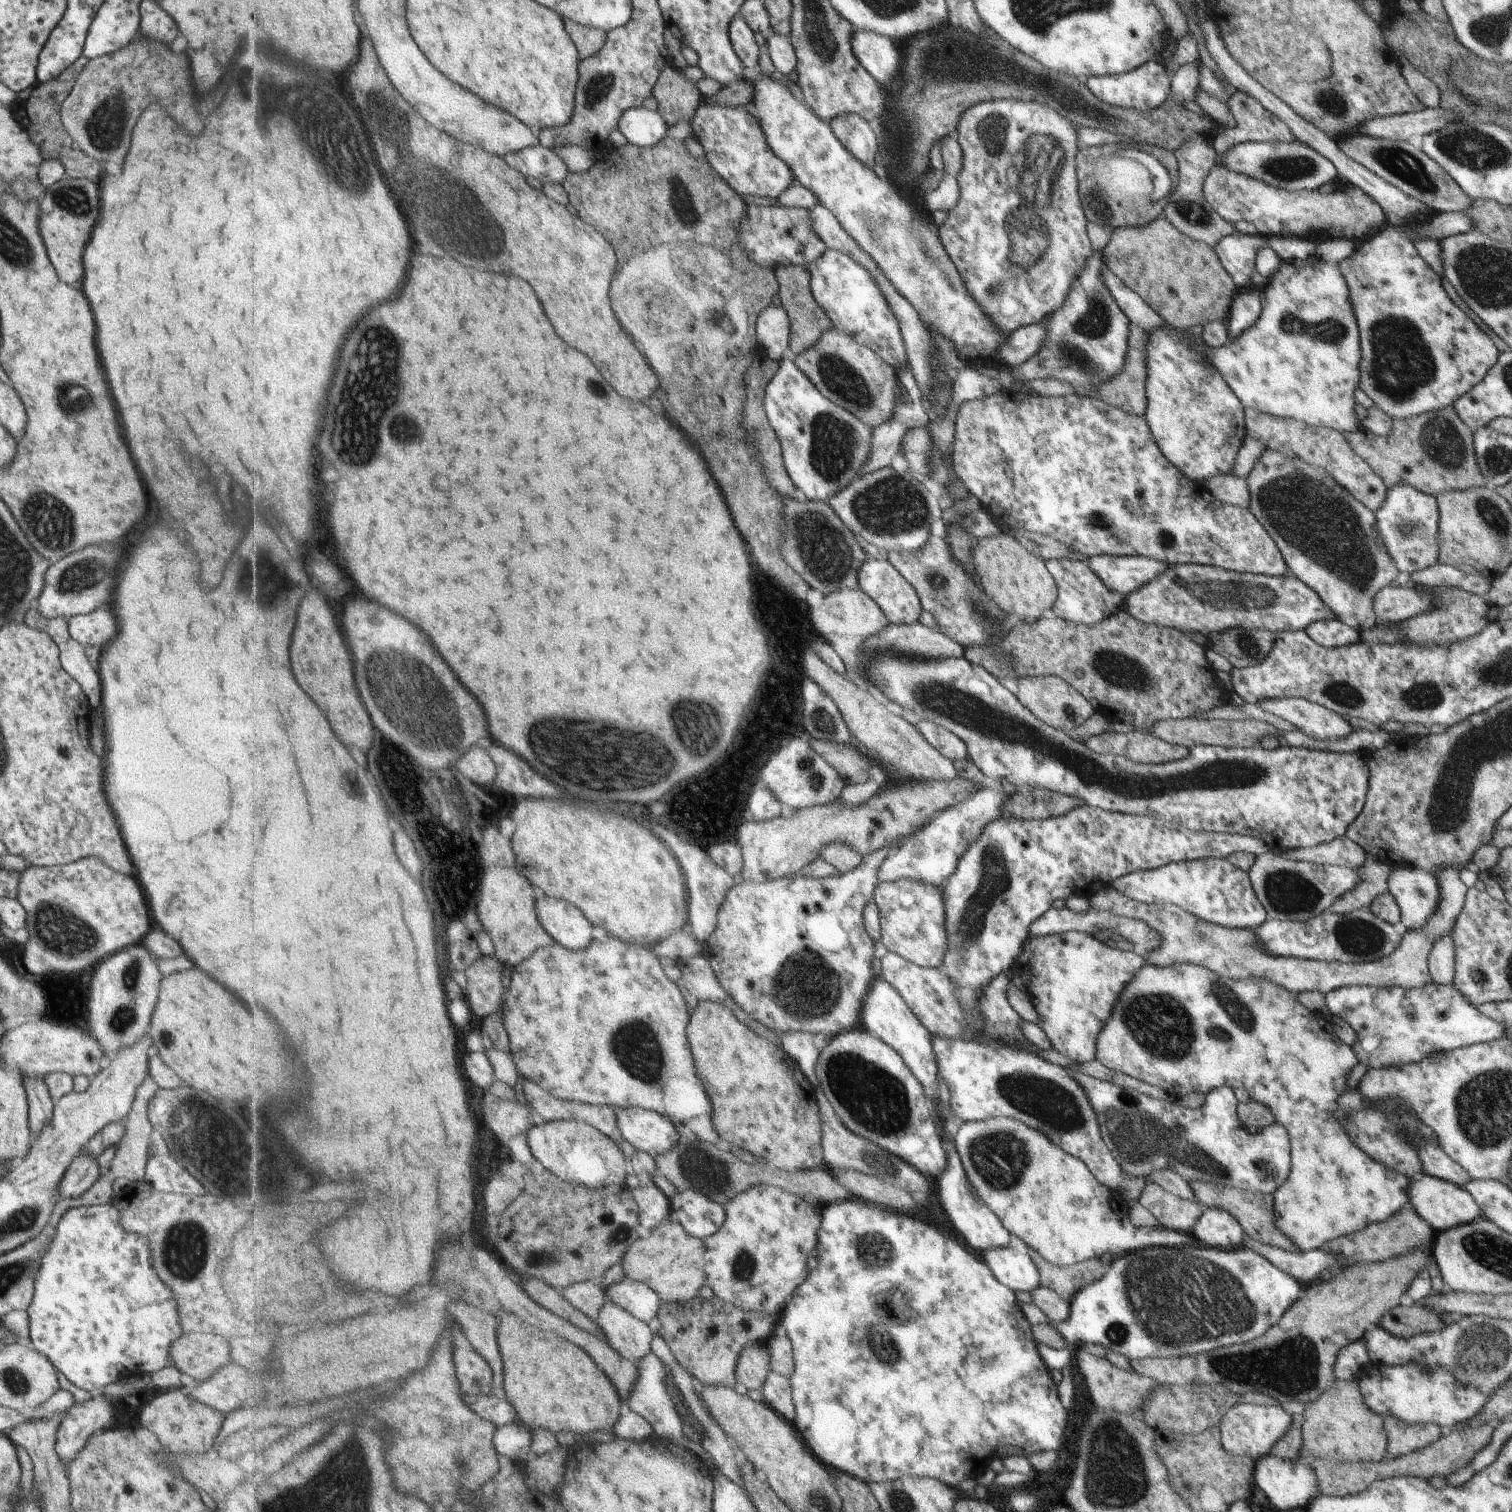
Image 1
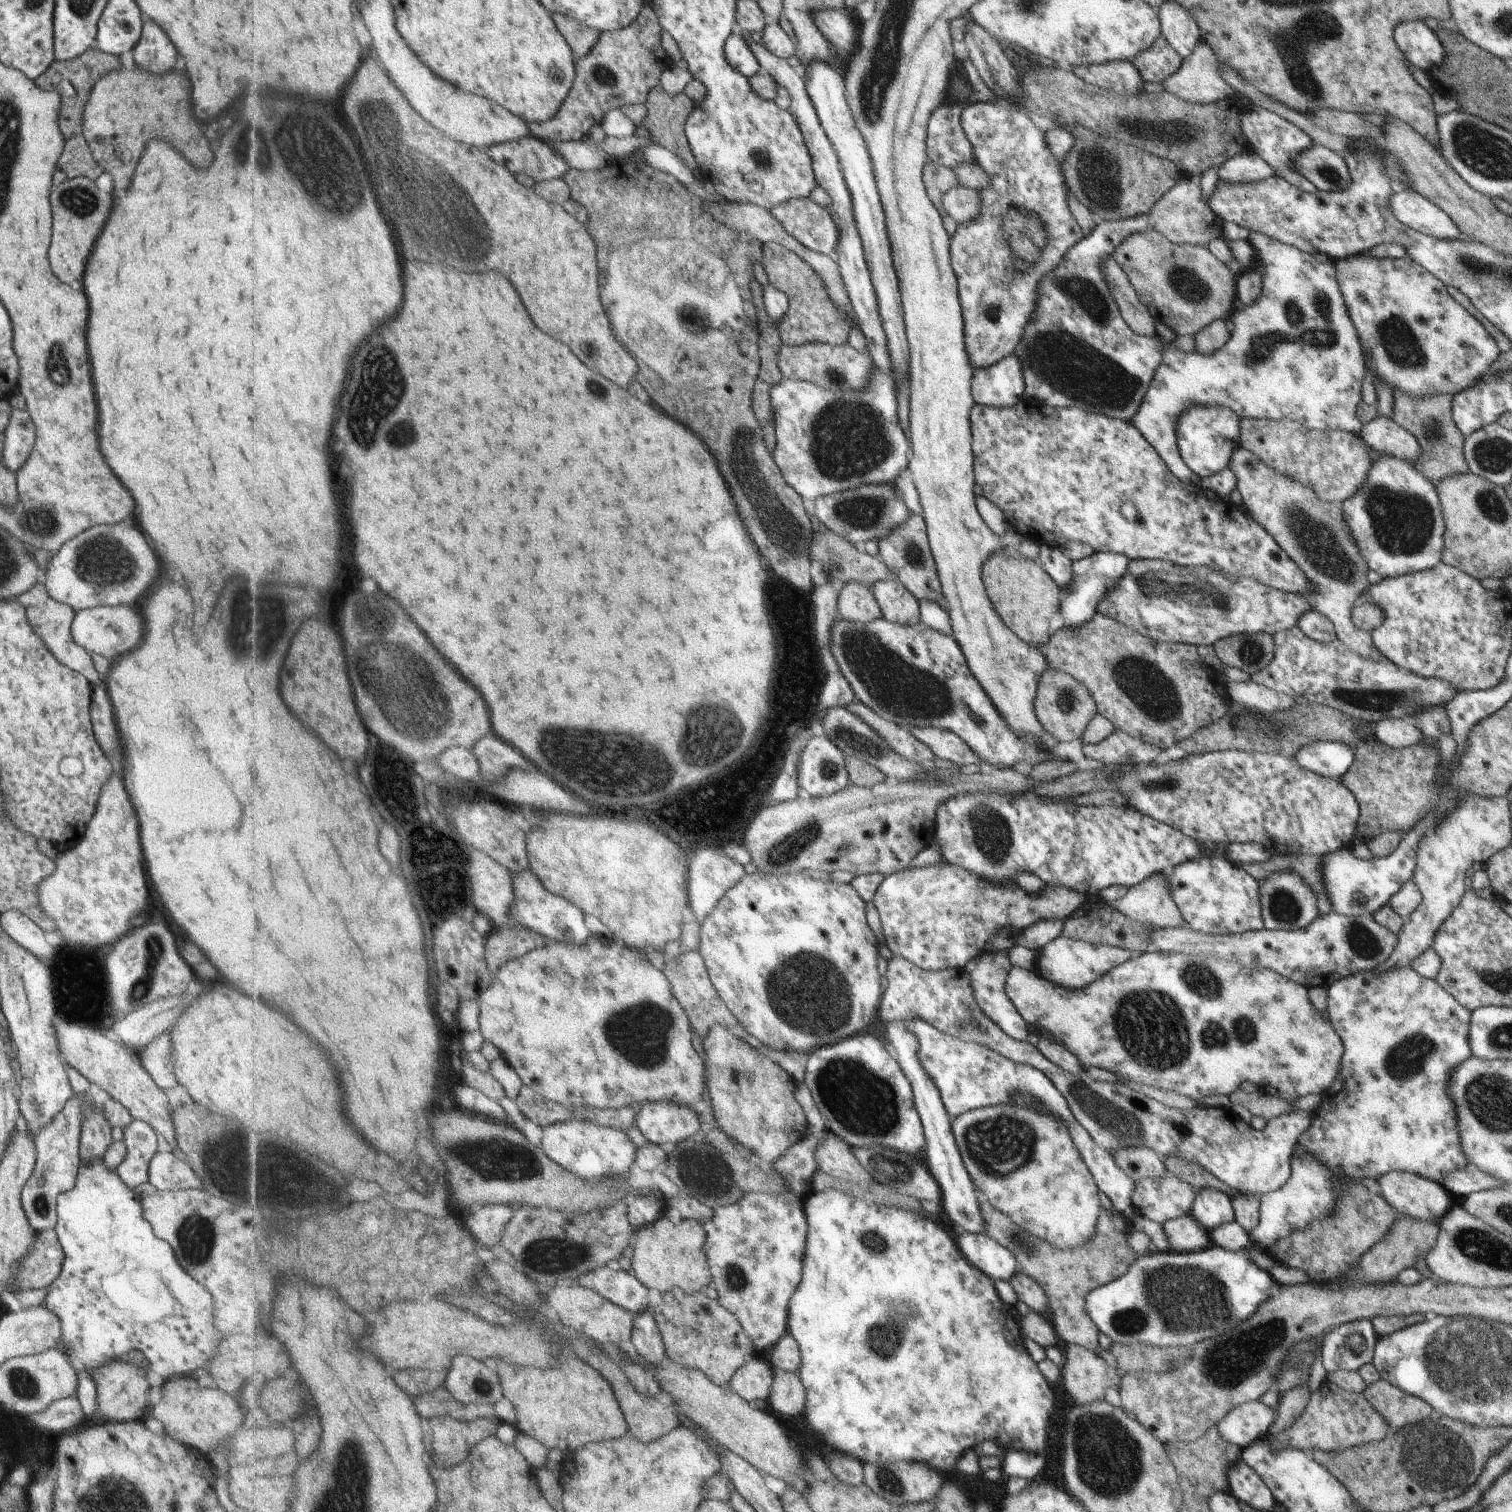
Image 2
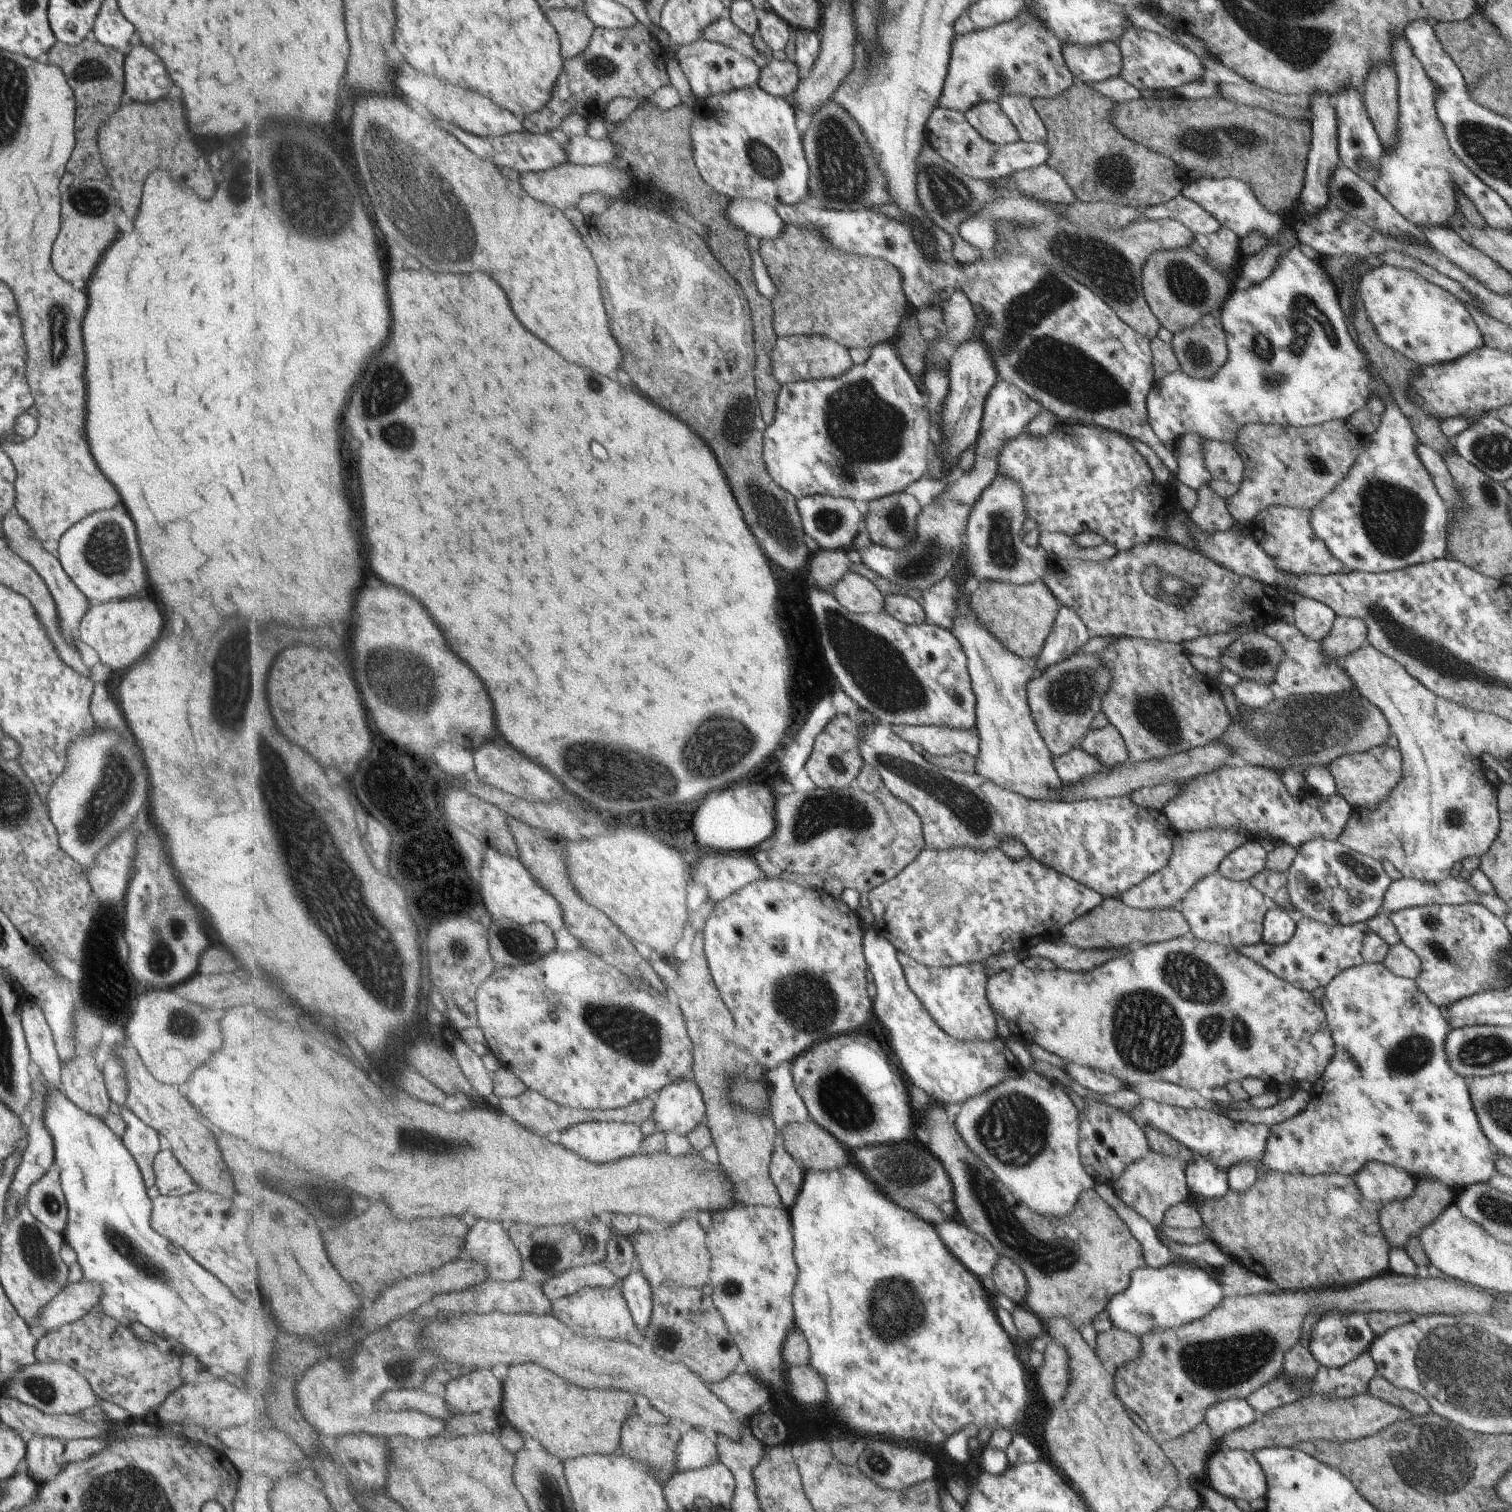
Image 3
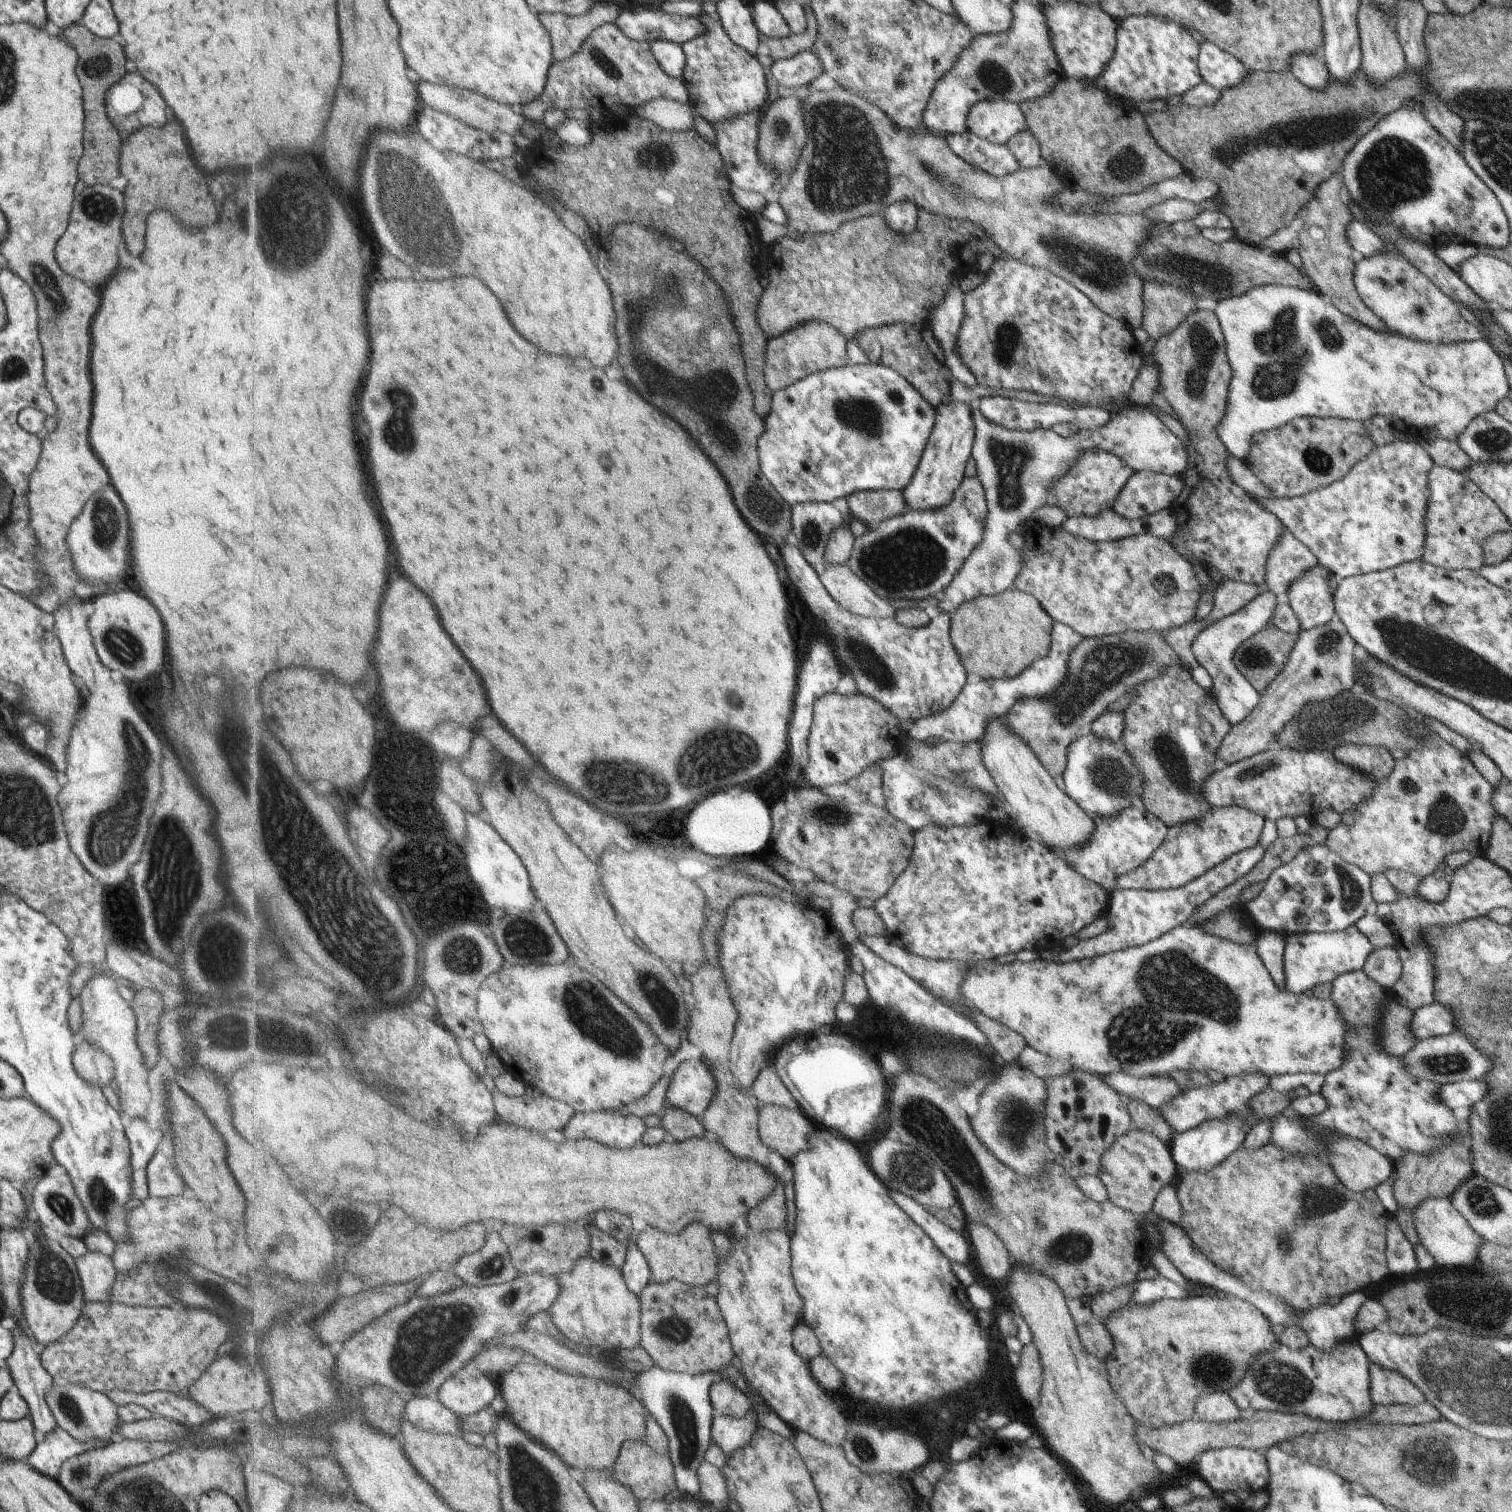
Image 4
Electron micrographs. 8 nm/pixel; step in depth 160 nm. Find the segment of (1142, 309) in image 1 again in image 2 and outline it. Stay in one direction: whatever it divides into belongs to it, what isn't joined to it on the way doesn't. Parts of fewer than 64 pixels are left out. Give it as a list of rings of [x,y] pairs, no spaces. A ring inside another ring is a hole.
[[[1249,232],[1247,241],[1260,260],[1258,271],[1263,279],[1263,289],[1253,304],[1239,305],[1228,319],[1231,322],[1229,346],[1223,346],[1213,354],[1199,354],[1195,350],[1185,353],[1176,349],[1175,340],[1161,339],[1161,342],[1165,342],[1165,350],[1161,350],[1160,366],[1157,366],[1144,401],[1130,419],[1132,426],[1151,444],[1179,482],[1193,482],[1194,485],[1201,482],[1201,478],[1195,477],[1195,472],[1189,470],[1181,460],[1175,438],[1179,414],[1197,404],[1225,406],[1233,410],[1239,419],[1288,419],[1303,424],[1310,430],[1337,430],[1358,435],[1362,428],[1355,418],[1355,406],[1361,400],[1359,390],[1363,382],[1363,370],[1366,369],[1363,368],[1356,328],[1348,315],[1347,304],[1343,304],[1343,292],[1337,288],[1338,282],[1335,282],[1336,274],[1333,274],[1331,262],[1317,262],[1313,253],[1281,244],[1261,232]]]

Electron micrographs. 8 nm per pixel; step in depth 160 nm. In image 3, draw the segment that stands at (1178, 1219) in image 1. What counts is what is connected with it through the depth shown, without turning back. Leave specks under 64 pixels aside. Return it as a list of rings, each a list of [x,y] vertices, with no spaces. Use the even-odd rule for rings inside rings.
[[[1149,1149],[1139,1160],[1131,1161],[1111,1183],[1119,1200],[1137,1212],[1151,1227],[1159,1225],[1164,1220],[1164,1214],[1169,1206],[1178,1202],[1191,1200],[1190,1191],[1184,1175],[1184,1166],[1170,1156],[1153,1152]]]

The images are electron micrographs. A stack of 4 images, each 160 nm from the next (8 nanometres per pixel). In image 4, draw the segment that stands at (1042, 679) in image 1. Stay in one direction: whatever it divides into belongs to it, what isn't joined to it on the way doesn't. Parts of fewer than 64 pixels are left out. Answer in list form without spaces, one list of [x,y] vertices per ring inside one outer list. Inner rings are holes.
[[[1125,630],[1118,634],[1083,637],[1080,645],[1069,654],[1067,673],[1063,684],[1045,698],[1025,698],[1017,702],[1006,714],[1007,726],[1025,740],[1035,752],[1039,762],[1053,779],[1059,779],[1068,747],[1081,732],[1090,732],[1090,725],[1111,703],[1132,690],[1135,684],[1151,680],[1163,668],[1180,666],[1177,654],[1163,640],[1163,633]],[[1088,715],[1091,720],[1073,720]],[[1085,728],[1085,730],[1083,730]]]

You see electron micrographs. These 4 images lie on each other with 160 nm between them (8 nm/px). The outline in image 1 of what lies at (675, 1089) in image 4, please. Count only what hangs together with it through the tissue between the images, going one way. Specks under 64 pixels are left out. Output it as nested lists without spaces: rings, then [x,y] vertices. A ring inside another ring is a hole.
[[[639,1107],[617,1109],[617,1124],[623,1138],[635,1151],[657,1156],[671,1150],[681,1141],[671,1118]]]

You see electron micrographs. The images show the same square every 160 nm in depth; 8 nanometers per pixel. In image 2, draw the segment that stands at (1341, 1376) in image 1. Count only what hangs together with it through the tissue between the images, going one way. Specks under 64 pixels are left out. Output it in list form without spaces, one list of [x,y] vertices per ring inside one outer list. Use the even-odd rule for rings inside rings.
[[[1350,1321],[1330,1332],[1321,1340],[1321,1364],[1325,1372],[1337,1370],[1357,1371],[1370,1363],[1374,1352],[1376,1333],[1370,1321]]]

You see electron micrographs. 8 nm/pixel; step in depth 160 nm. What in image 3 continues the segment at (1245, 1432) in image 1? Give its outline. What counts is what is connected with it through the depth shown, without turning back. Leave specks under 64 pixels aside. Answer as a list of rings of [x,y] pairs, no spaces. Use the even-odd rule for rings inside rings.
[[[1243,1399],[1225,1400],[1205,1410],[1205,1425],[1217,1439],[1233,1430],[1241,1430],[1255,1421],[1255,1410]]]

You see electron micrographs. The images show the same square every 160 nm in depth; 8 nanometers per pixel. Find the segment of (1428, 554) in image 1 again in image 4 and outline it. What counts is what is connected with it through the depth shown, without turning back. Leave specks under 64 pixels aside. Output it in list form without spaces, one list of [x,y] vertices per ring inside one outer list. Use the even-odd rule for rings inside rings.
[[[1395,434],[1393,442],[1387,442],[1383,446],[1374,446],[1372,453],[1364,457],[1360,462],[1352,467],[1345,474],[1344,478],[1334,481],[1332,485],[1325,486],[1324,489],[1313,490],[1303,496],[1295,498],[1262,498],[1252,497],[1263,510],[1268,510],[1276,516],[1280,522],[1291,530],[1291,534],[1295,534],[1295,538],[1299,542],[1303,542],[1303,546],[1307,546],[1309,550],[1317,556],[1319,564],[1330,570],[1336,578],[1343,578],[1350,575],[1368,574],[1377,571],[1389,570],[1395,566],[1404,565],[1407,562],[1420,561],[1421,554],[1425,552],[1425,514],[1428,513],[1428,476],[1433,466],[1432,458],[1428,452],[1420,446],[1418,437],[1411,434]]]

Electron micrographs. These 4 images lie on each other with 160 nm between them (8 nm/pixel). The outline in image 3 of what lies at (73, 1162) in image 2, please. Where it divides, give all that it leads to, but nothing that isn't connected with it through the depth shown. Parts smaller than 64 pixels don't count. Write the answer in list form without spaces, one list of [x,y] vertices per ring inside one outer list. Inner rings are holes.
[[[55,1163],[37,1182],[33,1180],[25,1194],[25,1207],[35,1220],[52,1232],[60,1234],[65,1230],[67,1212]]]

